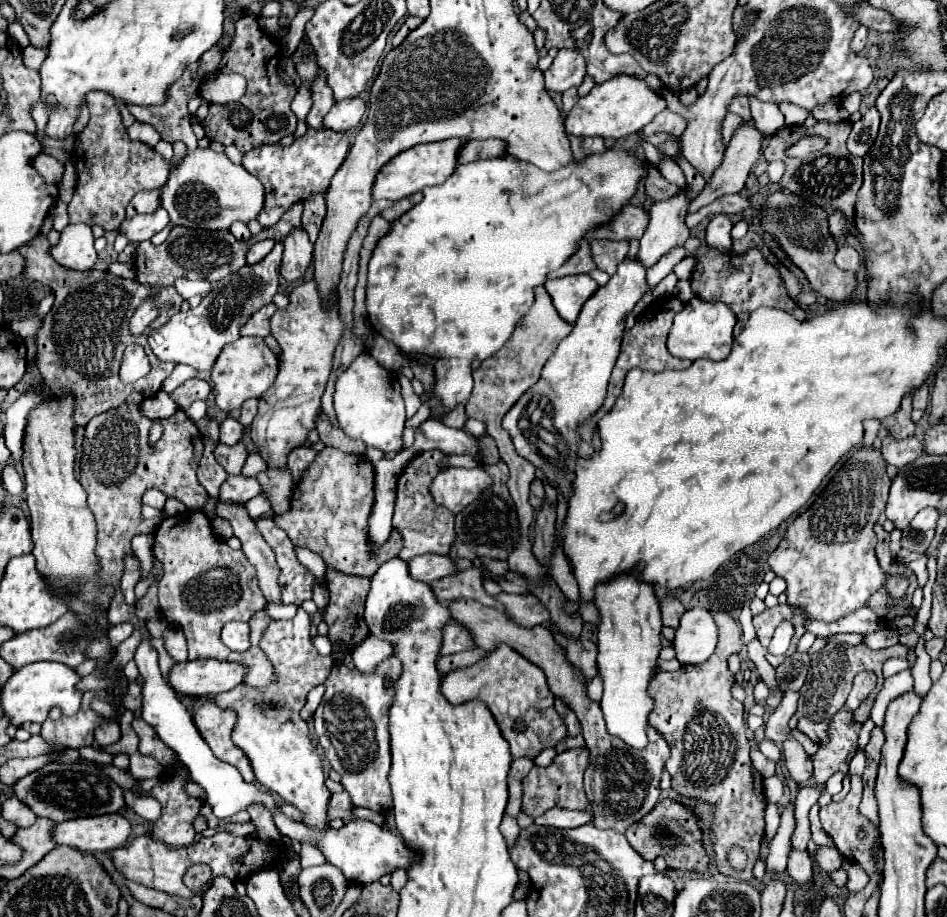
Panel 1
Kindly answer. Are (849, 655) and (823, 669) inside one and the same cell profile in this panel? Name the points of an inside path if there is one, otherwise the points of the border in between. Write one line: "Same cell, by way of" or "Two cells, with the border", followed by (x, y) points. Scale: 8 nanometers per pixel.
Same cell, by way of (852, 663), (824, 670)

